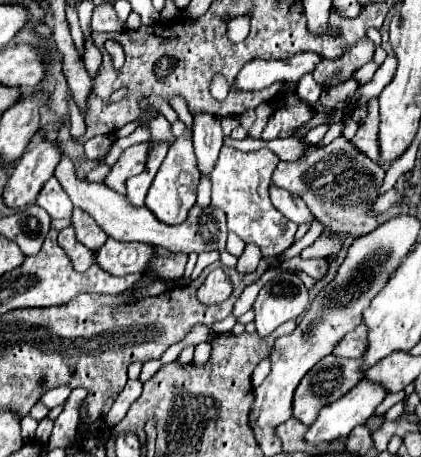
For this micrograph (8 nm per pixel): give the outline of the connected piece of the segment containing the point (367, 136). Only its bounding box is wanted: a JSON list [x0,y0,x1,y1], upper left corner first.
[352,98,380,160]

